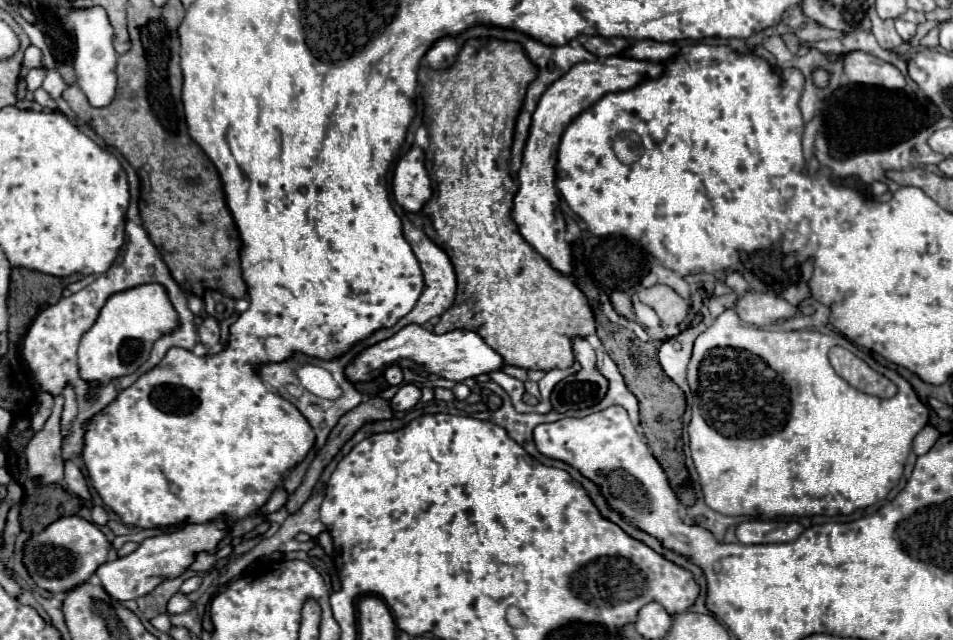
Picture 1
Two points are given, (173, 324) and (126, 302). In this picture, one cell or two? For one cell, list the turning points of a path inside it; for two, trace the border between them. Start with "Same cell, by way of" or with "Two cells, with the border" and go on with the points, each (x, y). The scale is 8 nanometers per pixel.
Same cell, by way of (147, 320)

